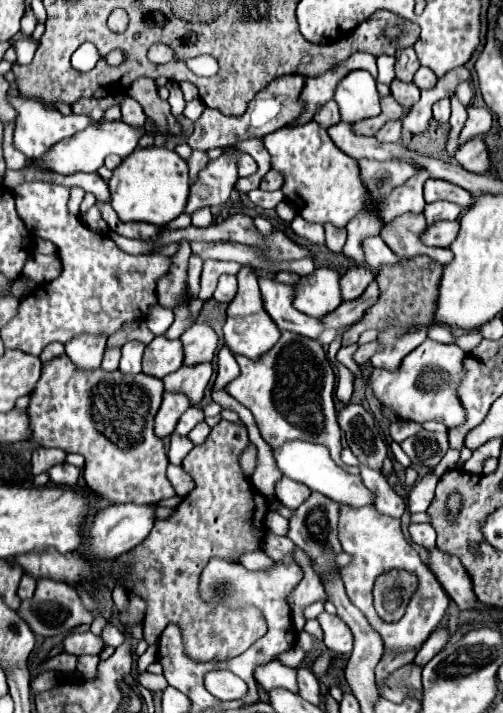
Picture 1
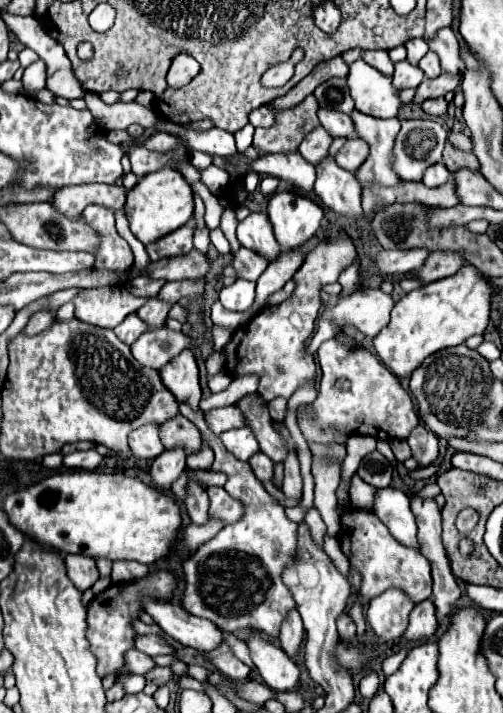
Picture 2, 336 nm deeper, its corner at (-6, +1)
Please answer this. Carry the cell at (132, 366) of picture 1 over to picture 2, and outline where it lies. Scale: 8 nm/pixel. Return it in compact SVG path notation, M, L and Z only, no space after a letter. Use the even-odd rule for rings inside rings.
M150 297L148 303L144 307L140 307L136 313L138 313L138 317L144 319L144 323L148 323L148 329L152 331L152 329L164 327L168 311L170 311L168 303L162 303L156 297Z

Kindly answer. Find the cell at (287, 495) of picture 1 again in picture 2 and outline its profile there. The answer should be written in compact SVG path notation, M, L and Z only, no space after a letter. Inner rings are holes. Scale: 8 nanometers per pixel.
M256 453L248 463L252 465L254 475L258 475L258 479L260 479L262 483L272 481L272 477L274 477L274 463L272 463L272 459L270 459L268 455Z

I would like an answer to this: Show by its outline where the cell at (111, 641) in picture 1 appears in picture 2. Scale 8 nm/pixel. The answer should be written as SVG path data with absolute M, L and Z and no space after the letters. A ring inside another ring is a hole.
M138 635L134 637L134 647L146 655L170 655L174 649L160 635Z

